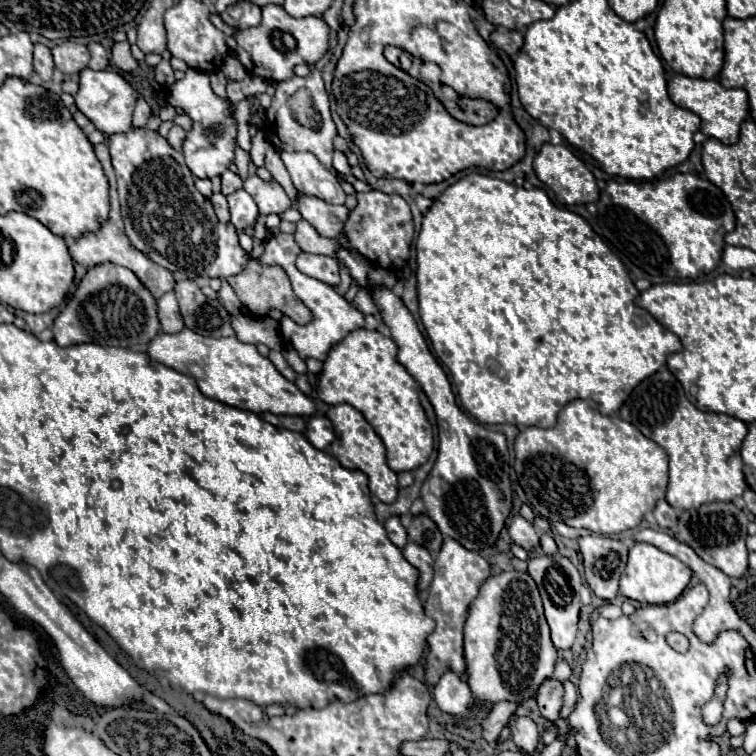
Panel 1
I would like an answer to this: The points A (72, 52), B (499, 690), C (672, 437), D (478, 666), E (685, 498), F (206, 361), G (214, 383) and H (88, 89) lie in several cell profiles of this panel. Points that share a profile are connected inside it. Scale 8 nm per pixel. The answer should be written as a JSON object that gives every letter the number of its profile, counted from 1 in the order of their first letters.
{"A":1,"B":2,"C":3,"D":2,"E":3,"F":4,"G":4,"H":5}

